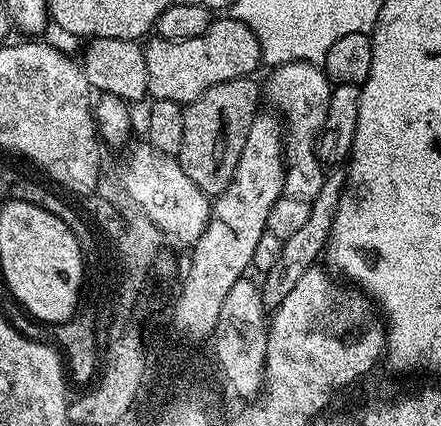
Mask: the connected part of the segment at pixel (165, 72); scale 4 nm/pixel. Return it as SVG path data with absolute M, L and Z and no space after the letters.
M212 19L209 30L197 38L185 38L178 42L162 38L146 41L143 52L148 71L147 91L154 99L172 100L186 106L201 98L205 90L239 76L250 77L255 74L251 72L261 68L263 51L253 30L249 30L245 22L226 19Z

